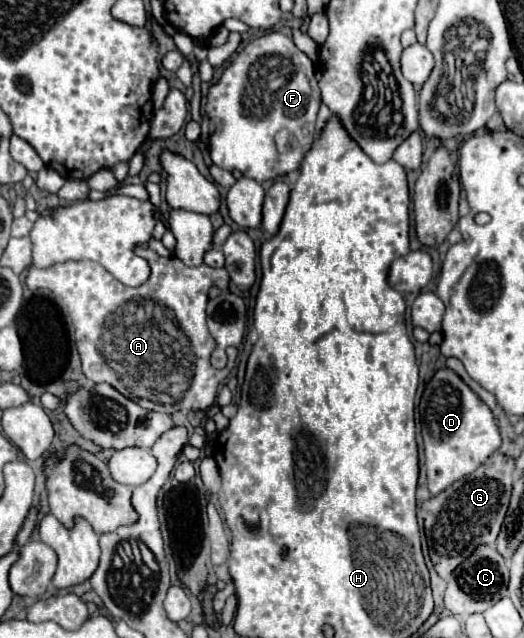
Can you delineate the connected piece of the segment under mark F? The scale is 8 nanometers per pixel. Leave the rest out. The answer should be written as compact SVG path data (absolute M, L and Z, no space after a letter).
M271 31L235 55L225 67L223 75L207 91L205 117L209 119L209 145L211 159L217 167L227 171L241 171L245 177L257 179L259 183L277 179L301 167L305 153L313 145L315 119L321 105L321 93L315 79L313 61L295 47L293 39L279 31Z

